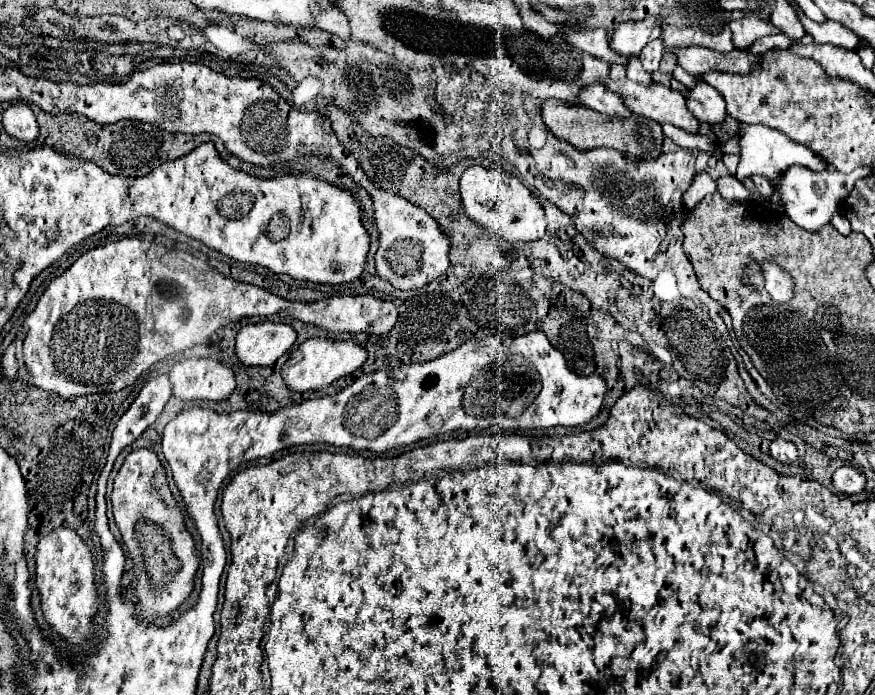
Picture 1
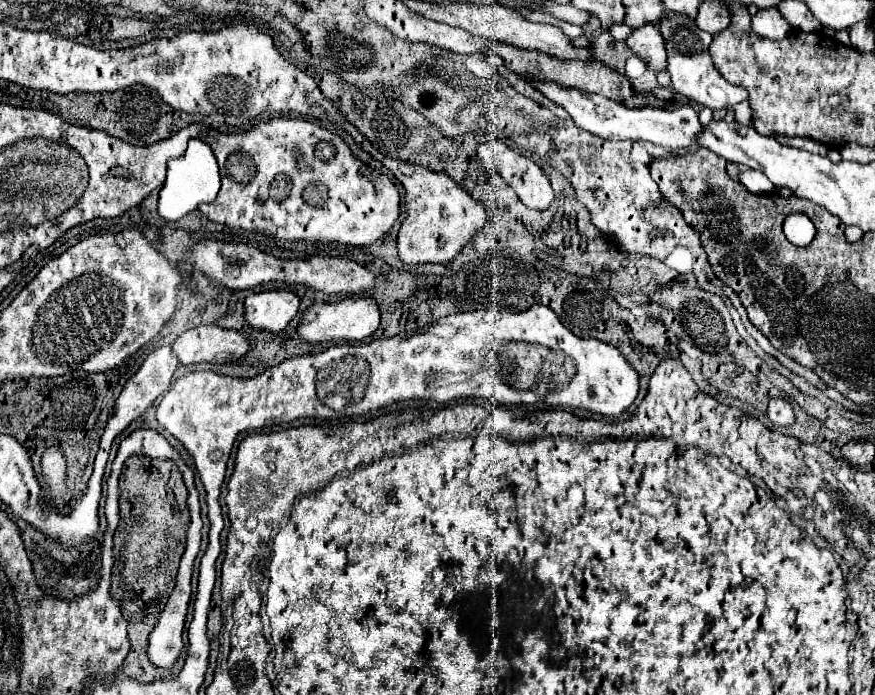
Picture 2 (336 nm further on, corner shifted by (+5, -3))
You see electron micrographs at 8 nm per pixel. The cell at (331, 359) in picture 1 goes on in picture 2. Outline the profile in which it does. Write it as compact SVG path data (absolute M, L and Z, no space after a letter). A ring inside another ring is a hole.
M349 297L337 303L315 303L303 315L297 327L297 335L301 341L309 345L319 343L355 343L371 337L379 327L379 307L373 299L367 297Z

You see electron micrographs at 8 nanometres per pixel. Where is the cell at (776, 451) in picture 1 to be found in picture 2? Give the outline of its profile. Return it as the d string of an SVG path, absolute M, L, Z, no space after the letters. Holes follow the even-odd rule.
M783 397L771 399L771 401L769 401L769 409L767 409L767 417L769 417L771 423L775 423L775 425L779 425L779 427L789 427L789 425L795 421L791 401L787 401L787 399L783 399Z

